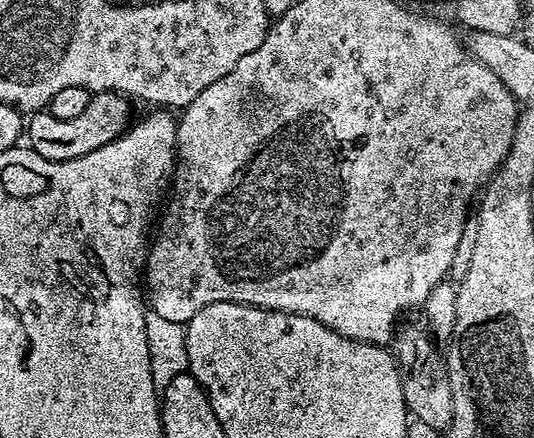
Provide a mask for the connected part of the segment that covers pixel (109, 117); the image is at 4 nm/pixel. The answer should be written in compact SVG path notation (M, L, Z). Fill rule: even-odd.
M97 91L91 96L86 110L79 117L70 117L70 121L62 121L46 109L35 112L27 120L26 139L29 139L31 150L50 161L77 159L86 153L94 153L94 149L102 149L102 145L110 145L110 141L124 134L133 118L131 106L133 104L126 95L116 91Z

